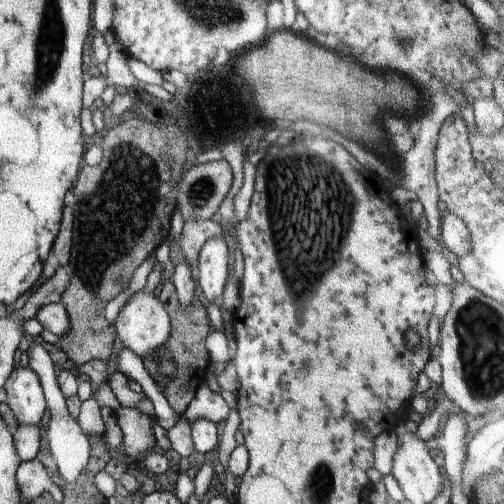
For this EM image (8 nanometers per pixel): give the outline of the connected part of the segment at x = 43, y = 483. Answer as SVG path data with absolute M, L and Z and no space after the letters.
M37 458L20 463L16 482L23 500L36 500L44 493L49 493L48 488L52 488L52 480Z

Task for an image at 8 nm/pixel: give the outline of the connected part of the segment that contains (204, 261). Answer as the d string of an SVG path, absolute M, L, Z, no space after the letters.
M212 238L200 250L198 257L198 284L206 300L214 306L223 306L223 292L228 279L228 245L224 238Z

